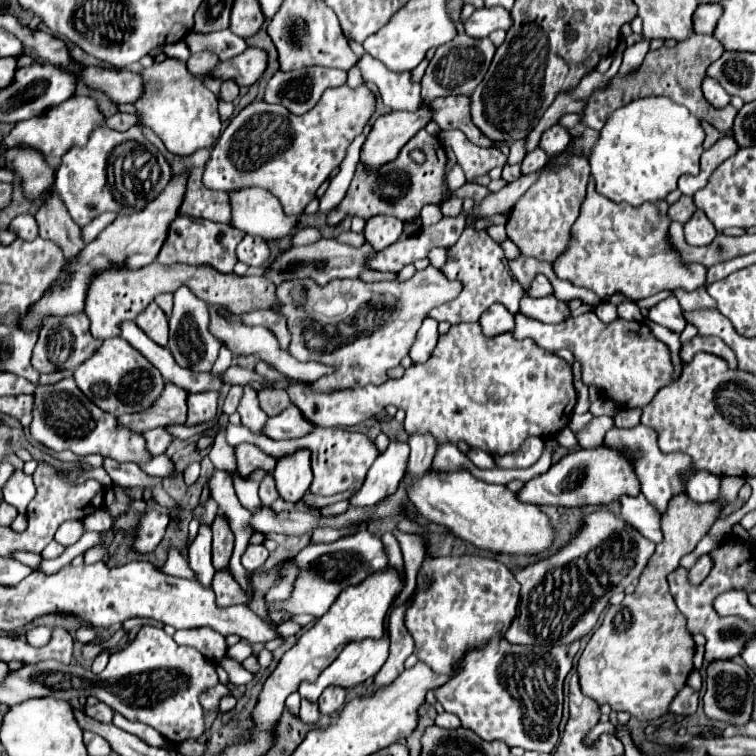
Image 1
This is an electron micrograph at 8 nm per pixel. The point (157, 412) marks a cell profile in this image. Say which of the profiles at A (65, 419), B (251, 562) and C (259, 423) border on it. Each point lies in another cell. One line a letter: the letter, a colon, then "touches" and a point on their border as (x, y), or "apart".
A: touches (127, 427)
B: apart
C: apart

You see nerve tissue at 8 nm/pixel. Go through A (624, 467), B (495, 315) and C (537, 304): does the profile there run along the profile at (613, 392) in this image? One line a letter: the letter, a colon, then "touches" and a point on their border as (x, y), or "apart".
A: apart
B: touches (514, 321)
C: touches (543, 321)

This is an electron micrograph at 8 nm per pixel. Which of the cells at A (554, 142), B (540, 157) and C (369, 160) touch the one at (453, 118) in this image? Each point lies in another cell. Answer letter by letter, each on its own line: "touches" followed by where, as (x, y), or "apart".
A: apart
B: apart
C: touches (430, 110)

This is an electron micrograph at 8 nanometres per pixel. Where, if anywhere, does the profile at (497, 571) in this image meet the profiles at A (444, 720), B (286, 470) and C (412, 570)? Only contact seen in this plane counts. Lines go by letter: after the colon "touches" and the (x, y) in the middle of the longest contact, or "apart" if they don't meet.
A: touches (455, 714)
B: apart
C: touches (416, 577)

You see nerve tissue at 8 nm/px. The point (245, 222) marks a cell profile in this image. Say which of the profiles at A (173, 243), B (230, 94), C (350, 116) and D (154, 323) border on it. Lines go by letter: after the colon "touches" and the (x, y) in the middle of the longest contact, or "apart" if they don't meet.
A: touches (238, 228)
B: apart
C: touches (272, 195)
D: apart

